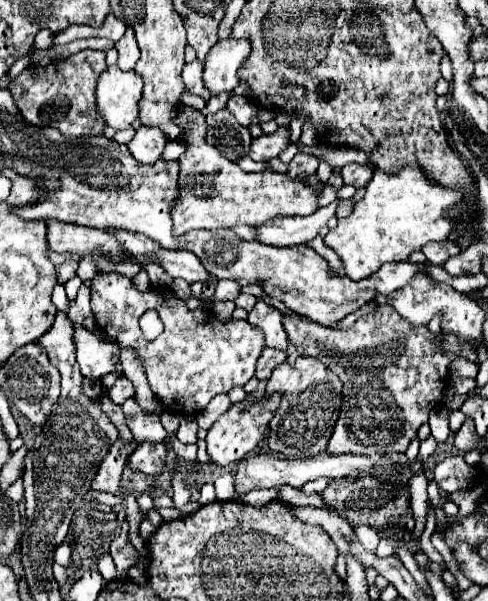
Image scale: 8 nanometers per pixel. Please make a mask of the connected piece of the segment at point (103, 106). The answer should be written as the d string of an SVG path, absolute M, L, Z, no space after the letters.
M108 66L96 82L96 108L102 114L104 122L114 130L130 128L130 124L138 118L138 100L142 96L142 78L130 70L122 72L118 66Z

